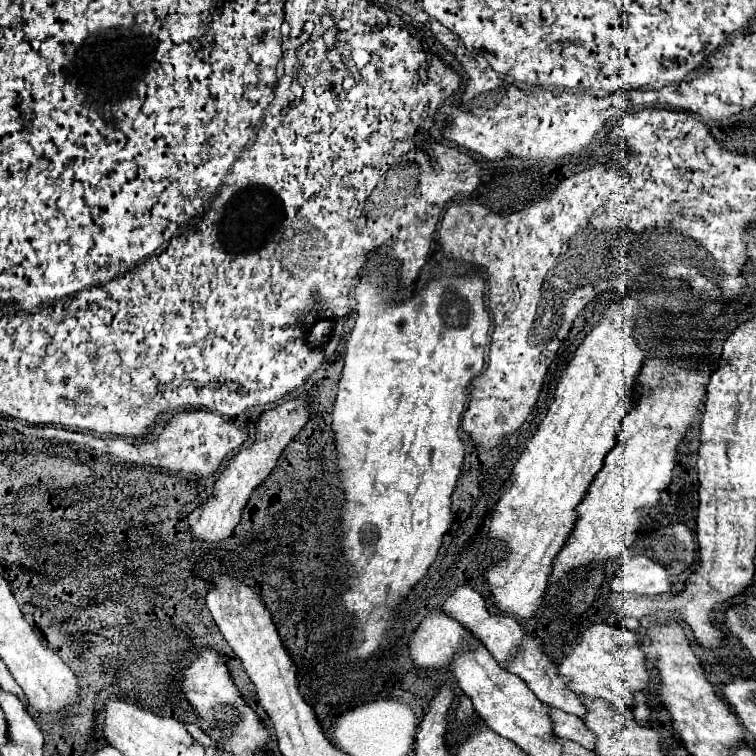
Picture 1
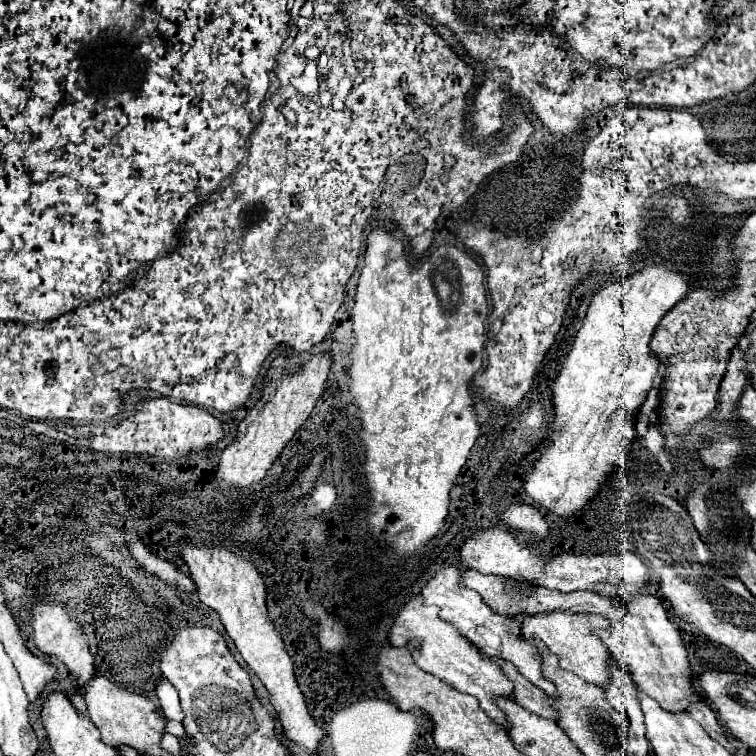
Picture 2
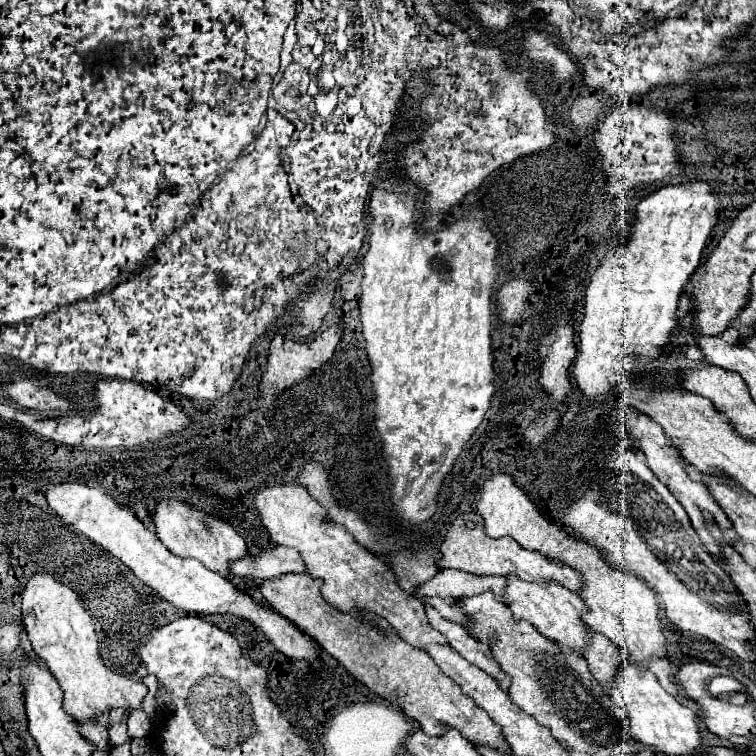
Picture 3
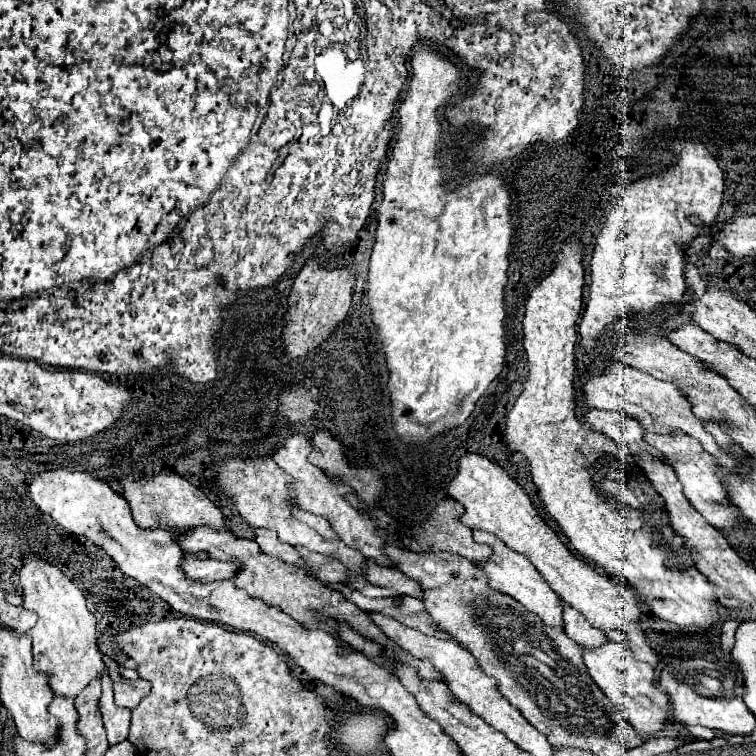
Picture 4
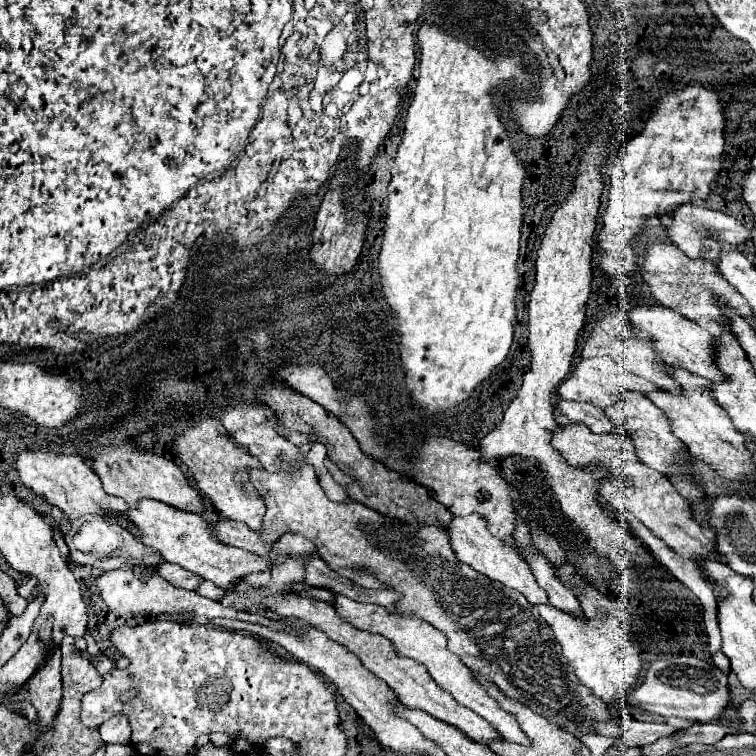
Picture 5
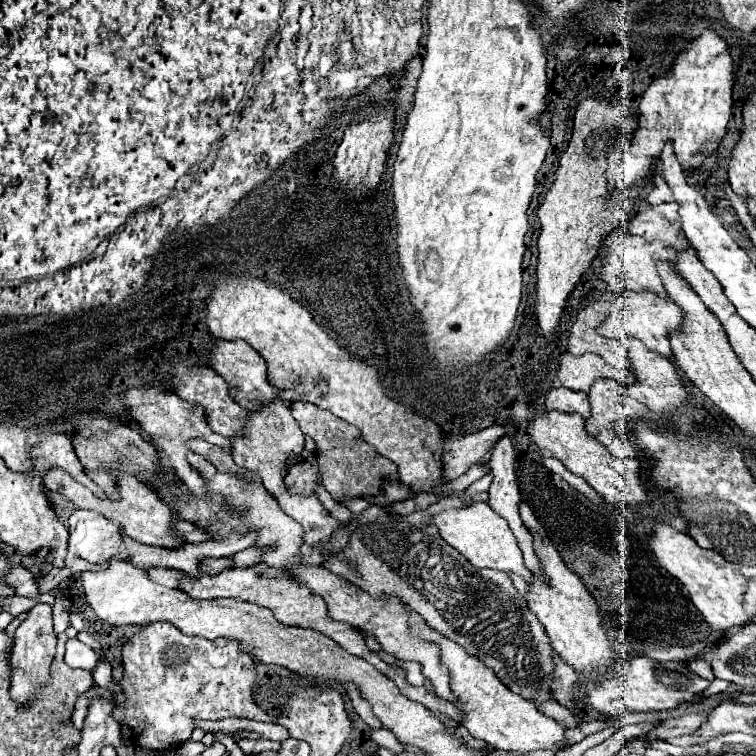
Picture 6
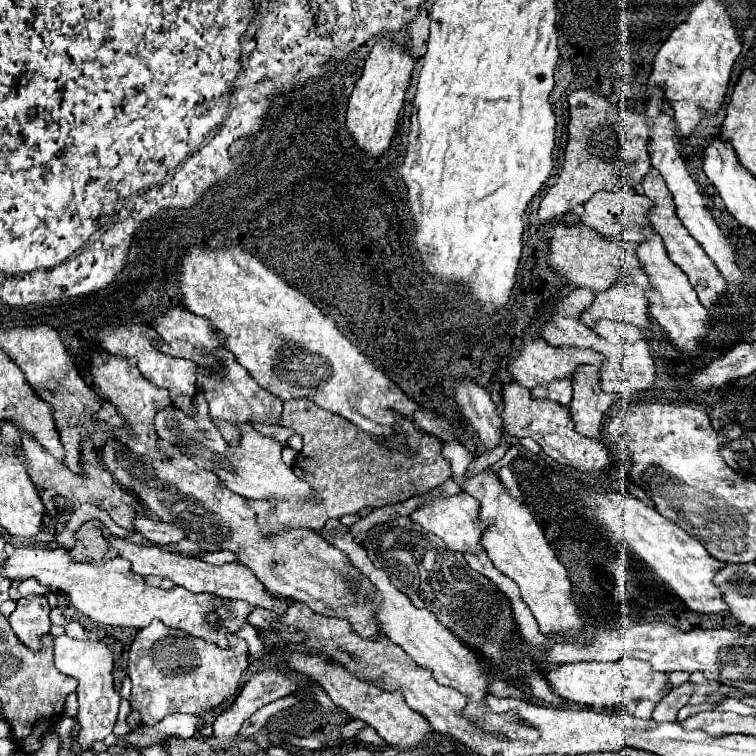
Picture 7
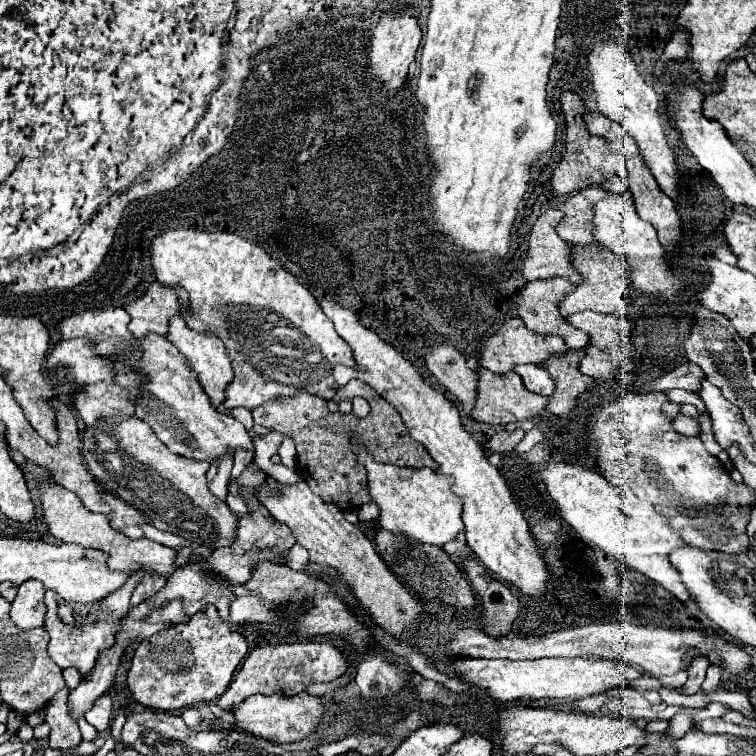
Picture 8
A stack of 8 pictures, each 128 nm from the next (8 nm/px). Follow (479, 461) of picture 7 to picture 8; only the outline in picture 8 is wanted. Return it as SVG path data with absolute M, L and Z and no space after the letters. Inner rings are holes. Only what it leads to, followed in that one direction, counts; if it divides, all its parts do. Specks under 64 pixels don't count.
M516 428L514 432L506 432L506 430L502 430L502 432L496 432L490 440L488 440L488 454L492 454L492 452L510 452L510 450L514 450L516 446L518 446L518 442L524 438L524 430L522 428Z

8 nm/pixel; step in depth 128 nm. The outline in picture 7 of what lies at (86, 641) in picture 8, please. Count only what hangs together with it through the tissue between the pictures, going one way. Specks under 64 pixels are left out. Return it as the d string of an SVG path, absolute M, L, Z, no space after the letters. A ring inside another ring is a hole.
M66 634L62 636L52 636L54 638L54 664L60 672L72 676L78 680L78 702L80 702L80 712L78 712L78 740L84 748L90 748L92 742L104 740L118 716L118 706L120 706L120 694L114 690L112 684L112 666L114 666L114 656L110 648L104 642L82 642L76 638L68 638Z

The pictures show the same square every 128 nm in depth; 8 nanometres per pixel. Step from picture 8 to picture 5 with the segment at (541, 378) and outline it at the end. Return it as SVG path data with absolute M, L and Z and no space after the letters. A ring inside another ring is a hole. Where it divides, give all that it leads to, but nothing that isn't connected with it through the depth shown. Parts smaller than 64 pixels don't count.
M560 394L556 398L556 410L564 414L570 422L584 422L592 432L616 432L616 424L612 424L602 408L596 408L594 404L586 402L574 402L574 400L564 400Z

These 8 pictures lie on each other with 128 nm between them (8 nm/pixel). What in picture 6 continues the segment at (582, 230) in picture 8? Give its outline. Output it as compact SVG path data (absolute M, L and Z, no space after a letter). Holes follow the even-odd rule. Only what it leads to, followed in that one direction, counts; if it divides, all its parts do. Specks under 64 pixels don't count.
M664 202L658 206L648 204L638 210L628 224L628 232L642 236L648 242L664 242L676 250L686 250L684 234L680 230L680 216L676 202Z

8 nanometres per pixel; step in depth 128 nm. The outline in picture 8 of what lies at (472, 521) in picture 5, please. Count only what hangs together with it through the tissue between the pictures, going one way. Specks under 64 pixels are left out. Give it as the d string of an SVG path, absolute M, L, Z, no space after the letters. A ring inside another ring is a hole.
M358 436L350 438L352 450L356 452L358 462L368 470L368 486L370 498L380 508L378 526L392 532L402 534L408 540L416 540L422 544L442 546L464 528L462 524L462 500L452 494L450 478L432 472L430 468L394 468L394 464L378 464L372 460L372 454L364 444L360 444Z

